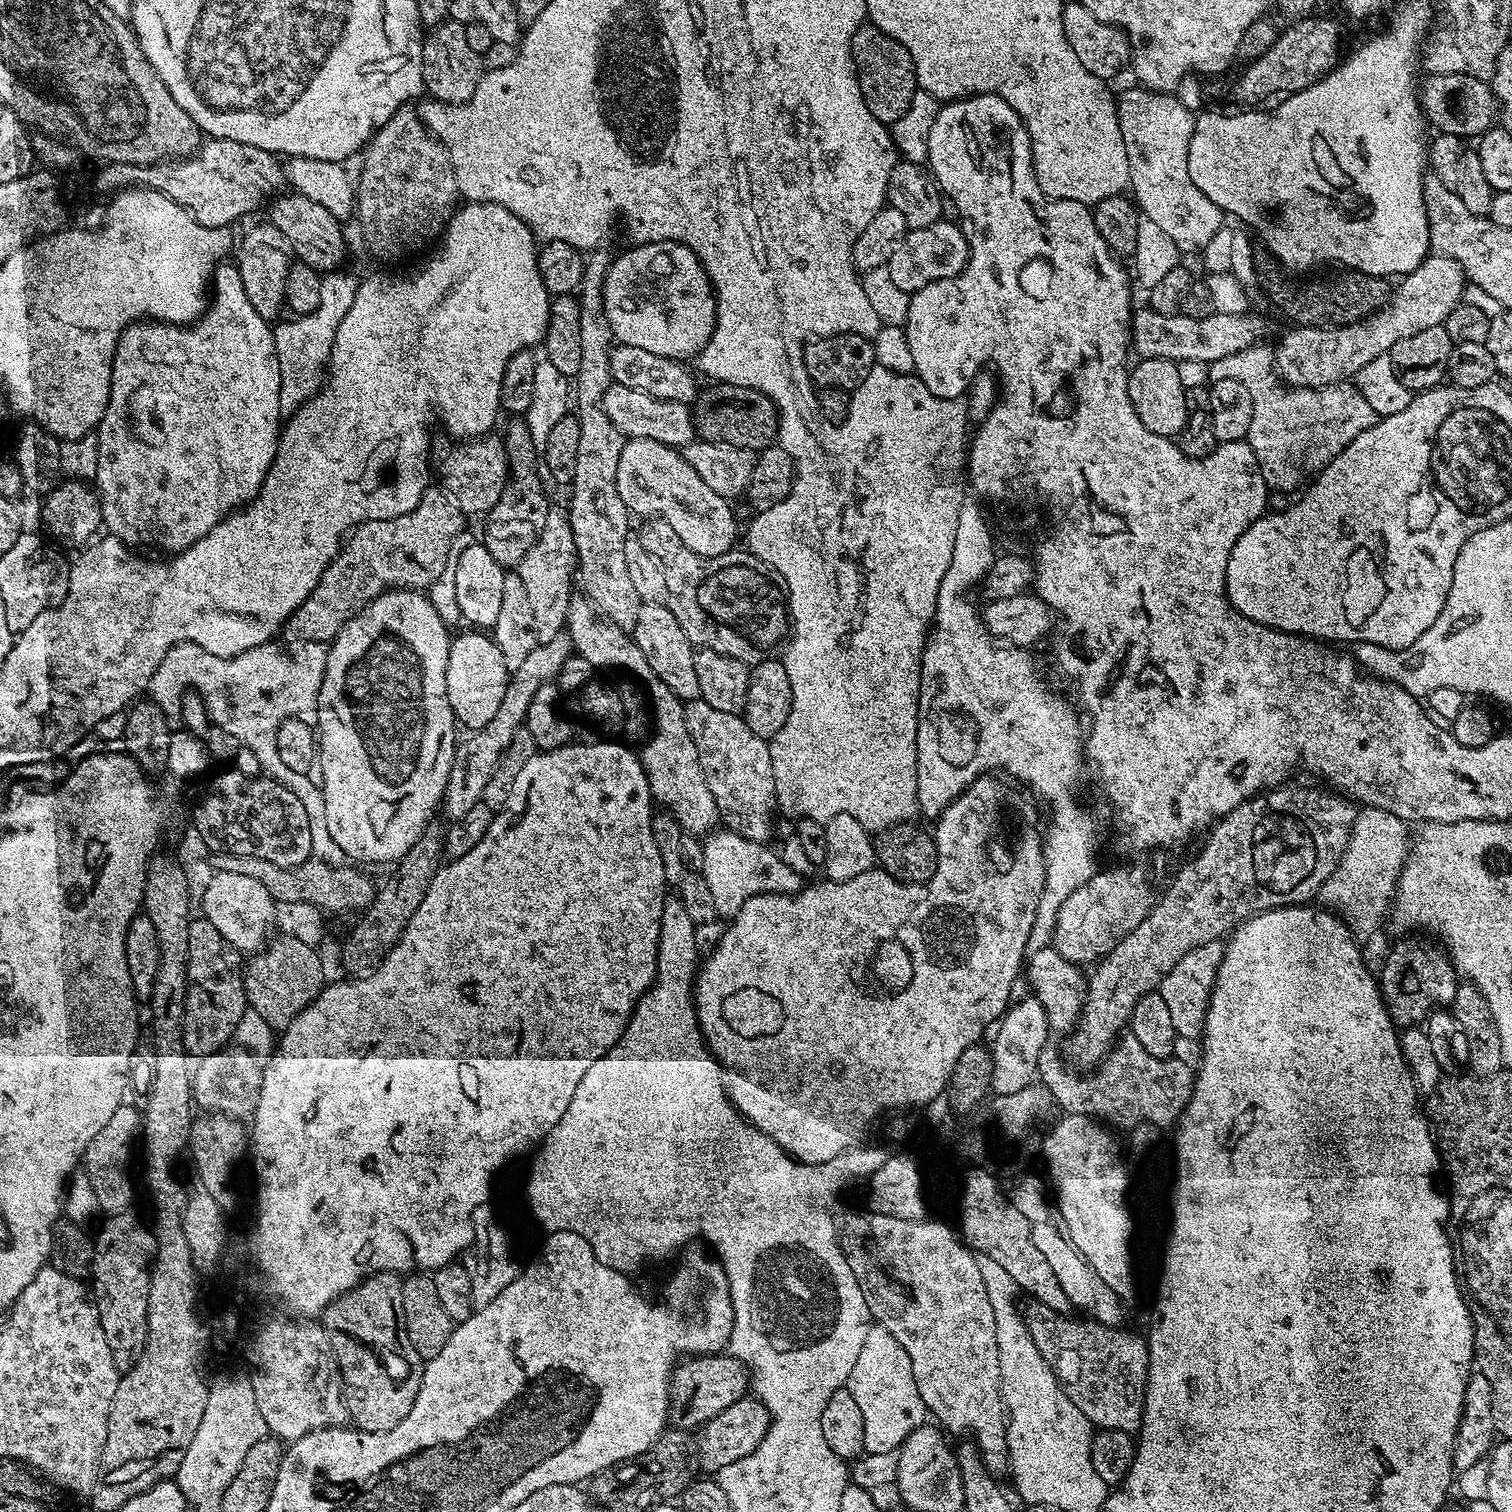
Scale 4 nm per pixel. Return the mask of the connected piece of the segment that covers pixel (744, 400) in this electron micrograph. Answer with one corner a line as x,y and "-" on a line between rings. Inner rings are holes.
713,383
697,395
691,405
695,435
710,443
729,443
749,448
757,454
777,443
780,434
780,414
776,403
766,394
746,386

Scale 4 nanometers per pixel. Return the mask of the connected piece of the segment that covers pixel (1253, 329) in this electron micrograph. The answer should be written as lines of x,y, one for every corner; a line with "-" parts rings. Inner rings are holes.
1147,306
1137,307
1132,313
1130,348
1140,360
1188,360
1210,365
1216,359
1261,343
1268,332
1268,324
1255,310
1242,314
1211,312
1206,318
1190,318
1179,314
1158,314

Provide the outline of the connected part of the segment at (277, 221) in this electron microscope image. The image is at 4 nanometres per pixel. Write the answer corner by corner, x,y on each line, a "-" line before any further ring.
299,194
284,195
277,195
271,201
267,219
275,228
282,230
282,234
286,234
286,242
290,242
299,263
308,264
321,274
337,271
348,252
348,244
344,241
345,225
318,202
310,202
310,198

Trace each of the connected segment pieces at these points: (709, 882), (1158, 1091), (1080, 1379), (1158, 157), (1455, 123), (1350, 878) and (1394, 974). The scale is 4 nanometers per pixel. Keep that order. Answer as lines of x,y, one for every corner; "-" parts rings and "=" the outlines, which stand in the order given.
731,830
723,831
717,831
703,841
703,844
705,843
704,857
701,858
700,865
698,865
706,886
710,886
717,917
736,916
747,900
760,896
764,892
795,895
802,890
804,878
792,870
777,851
775,853
770,850
769,845
747,840
=
1130,1034
1117,1039
1099,1067
1084,1075
1069,1067
1063,1059
1048,1059
1041,1058
1038,1062
1039,1083
1052,1097
1053,1105
1069,1116
1082,1114
1127,1130
1144,1123
1172,1126
1179,1121
1192,1096
1193,1069
1173,1058
1162,1059
1148,1054
=
1029,1299
1022,1315
1038,1354
1046,1358
1050,1370
1064,1387
1064,1395
1086,1414
1097,1429
1109,1428
1139,1433
1144,1417
1144,1391
1148,1381
1148,1345
1143,1335
1135,1336
1123,1327
1111,1328
1094,1319
1050,1310
1042,1302
=
1135,87
1119,93
1116,101
1118,126
1122,126
1122,142
1126,142
1126,162
1130,162
1131,195
1139,211
1159,225
1181,253
1199,253
1223,226
1225,213
1190,182
1188,151
1196,116
1175,95
=
1428,74
1418,88
1420,110
1436,132
1454,134
1461,138
1479,138
1498,120
1496,96
1487,80
1470,78
1470,74
=
1361,807
1356,813
1356,821
1352,827
1352,833
1345,846
1340,861
1336,863
1336,869
1326,878
1318,893
1318,900
1325,909
1331,910
1344,921
1353,936
1363,938
1368,936
1376,928
1380,919
1385,919
1390,908
1390,901
1396,895
1396,883
1400,872
1404,869
1404,859
1408,857
1410,847
1410,828
1403,820
1399,820
1390,810
1381,808
=
1414,934
1409,936
1412,937
1398,941
1391,948
1380,972
1378,970
1378,983
1384,1005
1387,1006
1387,1012
1390,1014
1393,1024
1400,1028
1413,1027
1415,1024
1423,1023
1431,1011
1451,1007
1459,984
1456,969
1441,945
1424,936

